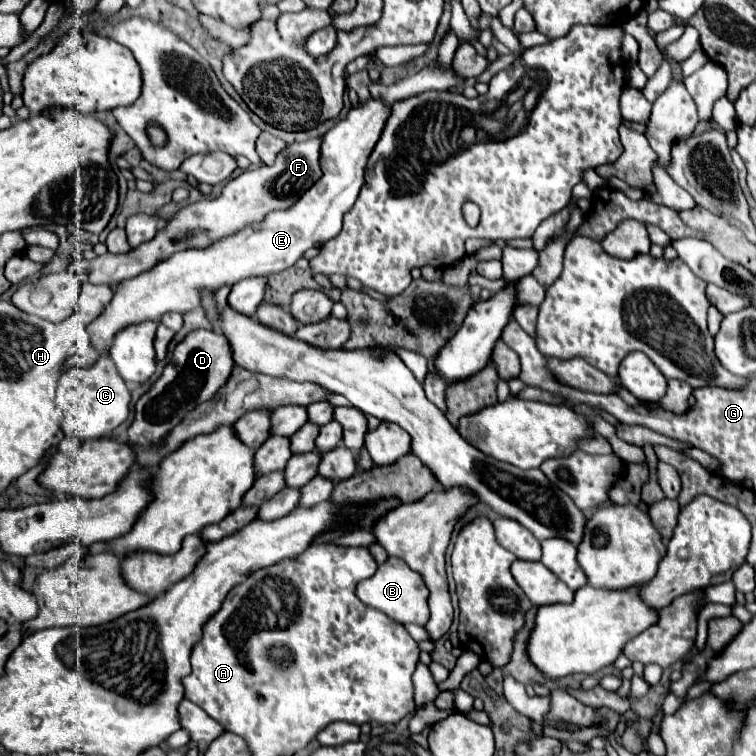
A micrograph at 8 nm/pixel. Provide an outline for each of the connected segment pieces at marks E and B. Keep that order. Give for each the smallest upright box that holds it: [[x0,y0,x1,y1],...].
[[88,98,392,354],[356,556,428,626]]

